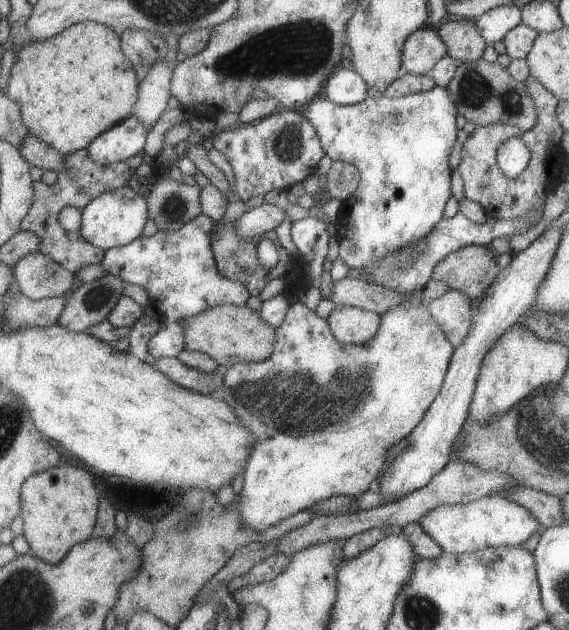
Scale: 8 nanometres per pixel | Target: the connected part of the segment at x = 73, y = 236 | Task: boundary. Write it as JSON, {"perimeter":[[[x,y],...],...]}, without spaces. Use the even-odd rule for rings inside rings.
{"perimeter":[[[86,149],[63,155],[61,167],[55,172],[56,181],[50,186],[42,182],[34,182],[33,201],[28,212],[20,223],[22,231],[34,233],[39,239],[38,252],[57,262],[64,270],[74,274],[80,266],[85,264],[100,264],[104,251],[99,250],[81,237],[78,231],[66,232],[57,221],[57,214],[61,208],[70,205],[83,209],[87,202],[96,198],[106,190],[114,190],[127,186],[133,170],[125,162],[116,161],[110,165],[97,165],[87,155]],[[68,171],[70,174],[68,174]]]}

